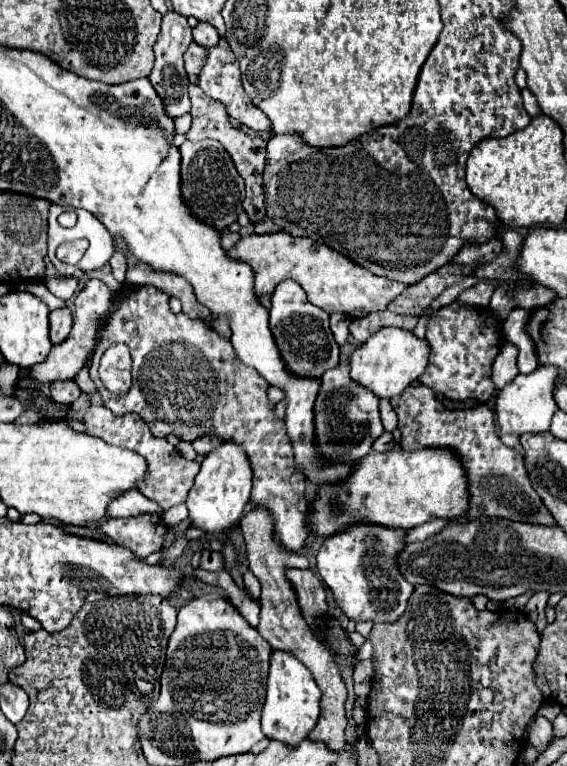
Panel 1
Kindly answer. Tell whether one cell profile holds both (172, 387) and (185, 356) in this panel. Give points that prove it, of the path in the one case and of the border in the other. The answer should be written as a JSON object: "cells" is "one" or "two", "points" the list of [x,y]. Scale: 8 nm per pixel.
{"cells":"one","points":[[174,371]]}

